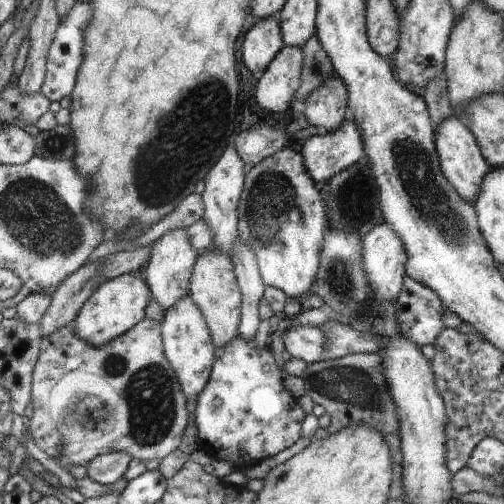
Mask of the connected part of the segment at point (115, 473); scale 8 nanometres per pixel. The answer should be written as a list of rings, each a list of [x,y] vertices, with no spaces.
[[[112,452],[98,456],[97,460],[88,466],[89,476],[104,486],[116,484],[122,478],[126,478],[132,459],[134,458],[126,452]]]

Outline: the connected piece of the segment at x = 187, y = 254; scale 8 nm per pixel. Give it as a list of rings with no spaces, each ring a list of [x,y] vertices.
[[[174,228],[166,236],[162,236],[154,245],[152,260],[146,269],[147,282],[153,291],[153,298],[168,313],[178,302],[182,302],[190,293],[190,276],[193,274],[194,262],[197,262],[197,251],[190,246],[188,228]]]

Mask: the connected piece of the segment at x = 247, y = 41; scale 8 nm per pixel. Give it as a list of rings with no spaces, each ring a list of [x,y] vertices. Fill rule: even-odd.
[[[275,18],[256,20],[244,36],[242,62],[250,72],[262,72],[284,45],[282,30]]]

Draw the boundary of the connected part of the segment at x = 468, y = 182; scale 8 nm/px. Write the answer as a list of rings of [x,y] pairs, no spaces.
[[[456,115],[444,118],[434,129],[434,144],[440,161],[440,170],[446,176],[446,180],[454,186],[460,198],[466,202],[473,203],[476,194],[480,192],[480,182],[484,174],[490,170],[491,166],[486,162],[478,148],[476,139],[471,130],[460,122]]]

